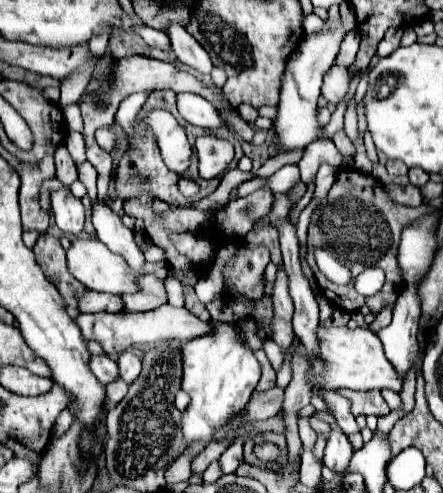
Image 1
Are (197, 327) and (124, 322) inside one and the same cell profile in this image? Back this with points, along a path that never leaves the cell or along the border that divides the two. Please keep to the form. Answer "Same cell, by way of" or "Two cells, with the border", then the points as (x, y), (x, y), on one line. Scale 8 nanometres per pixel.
Same cell, by way of (161, 327)

